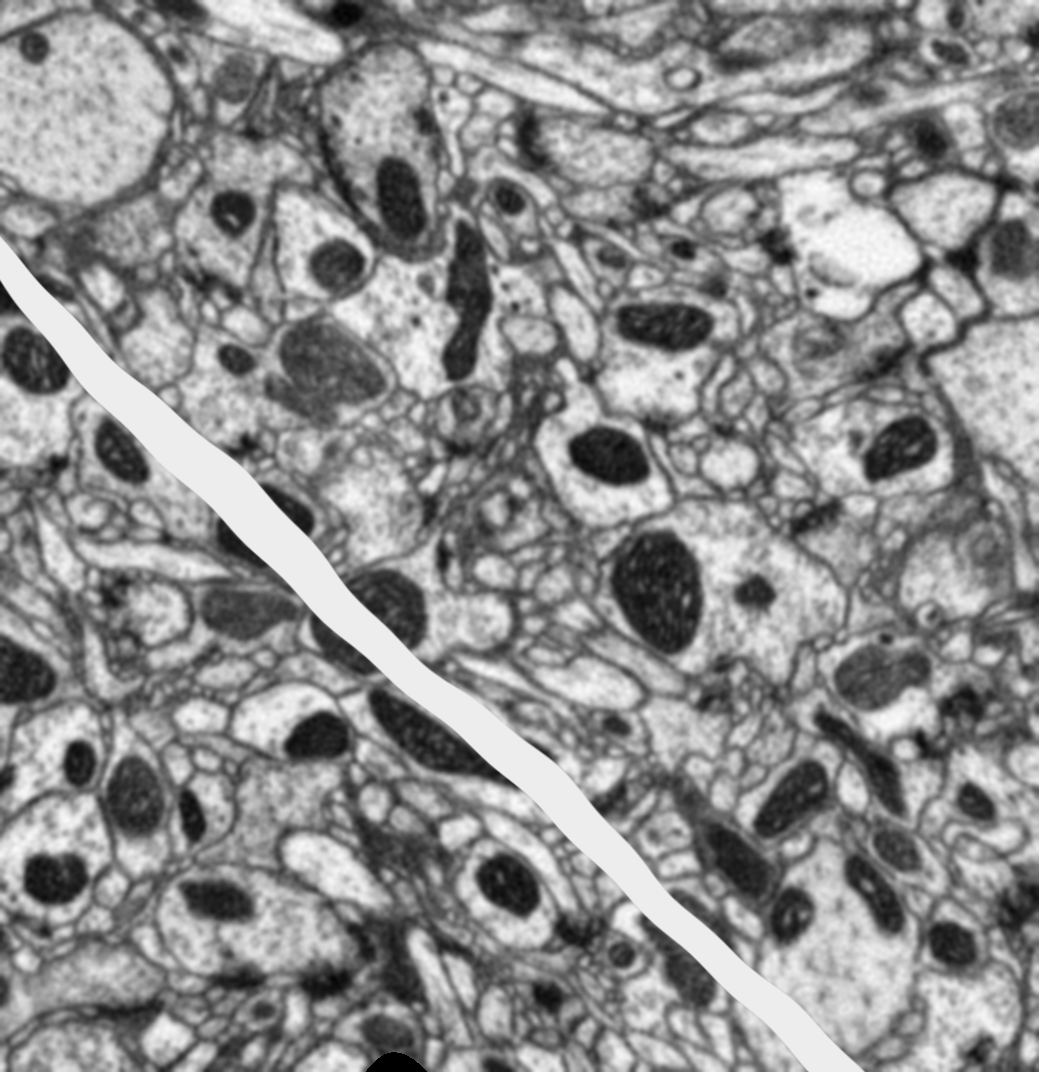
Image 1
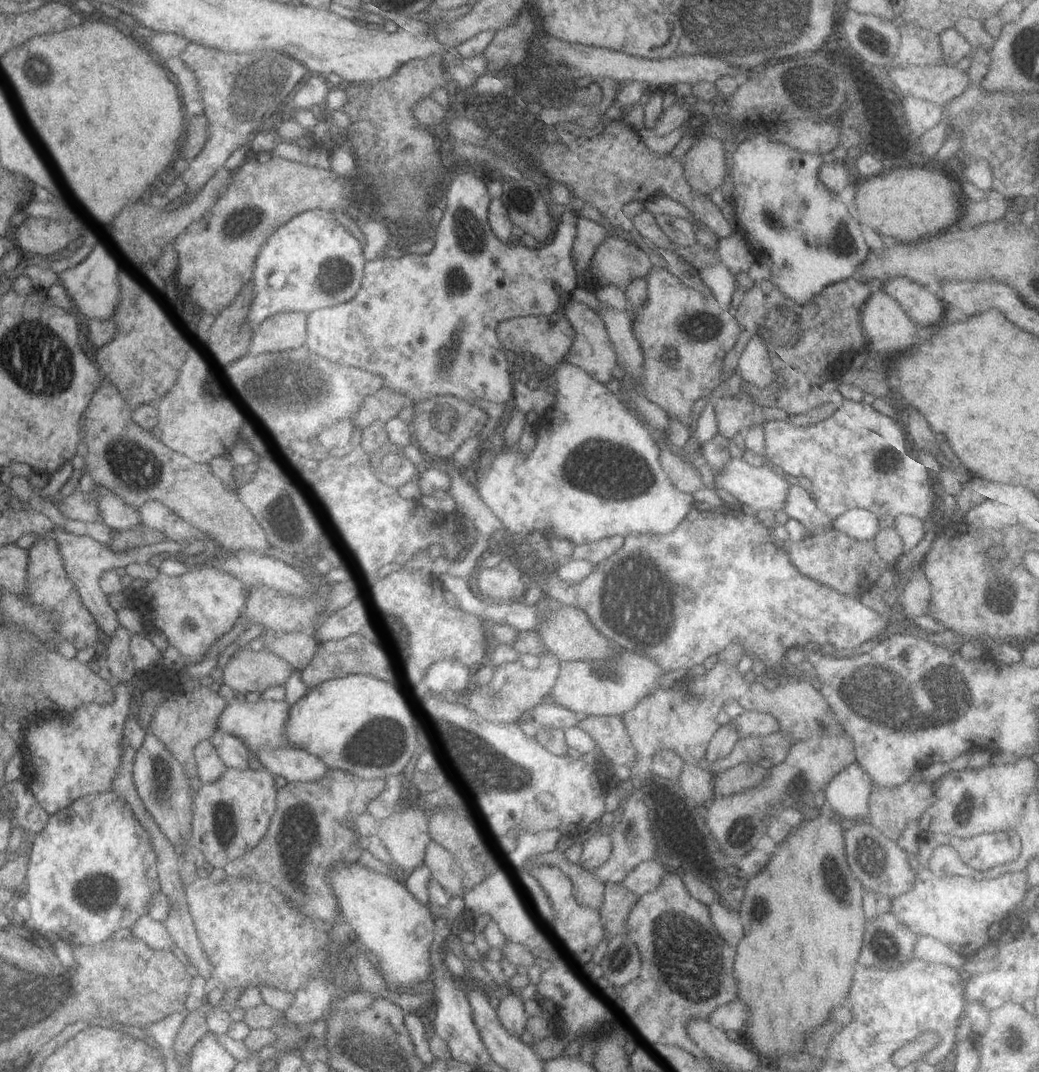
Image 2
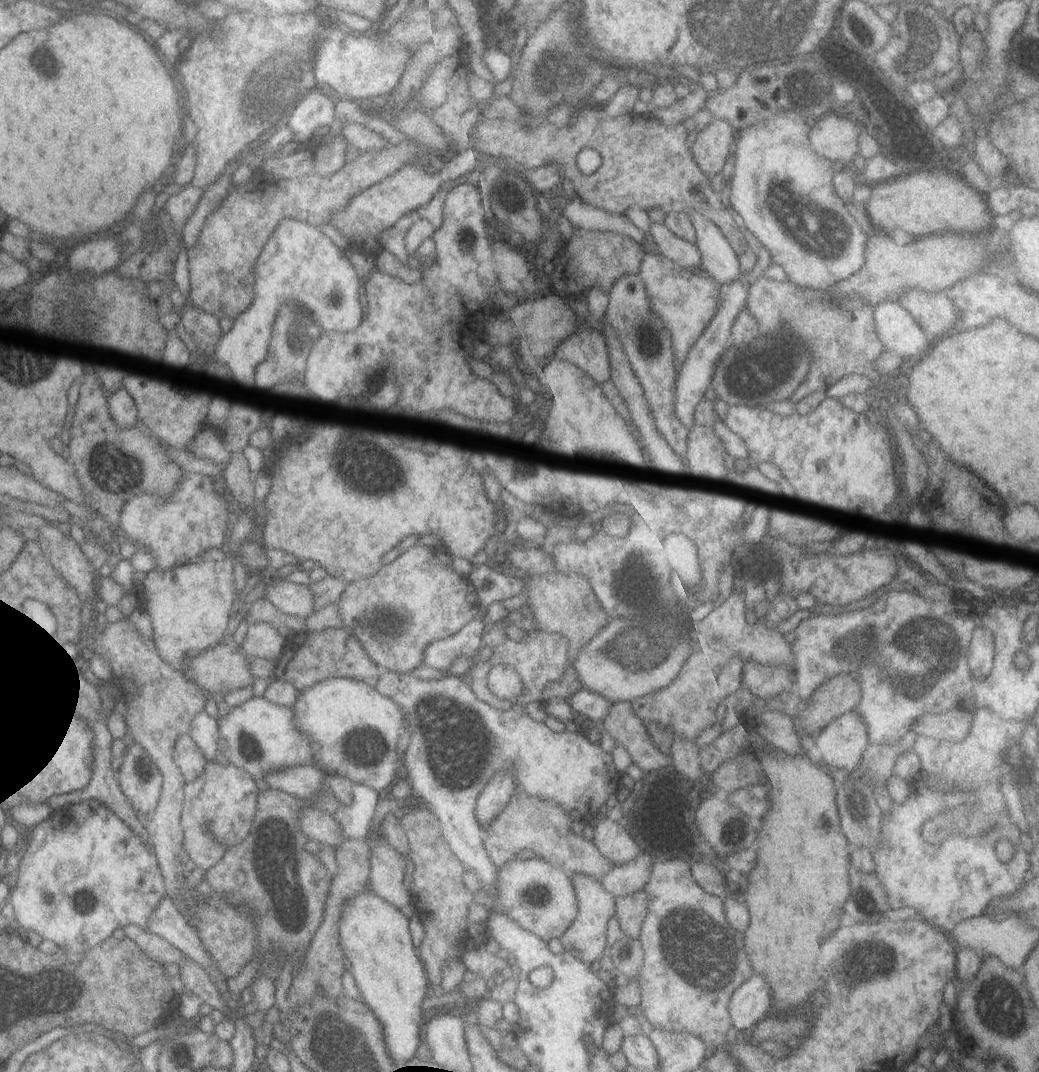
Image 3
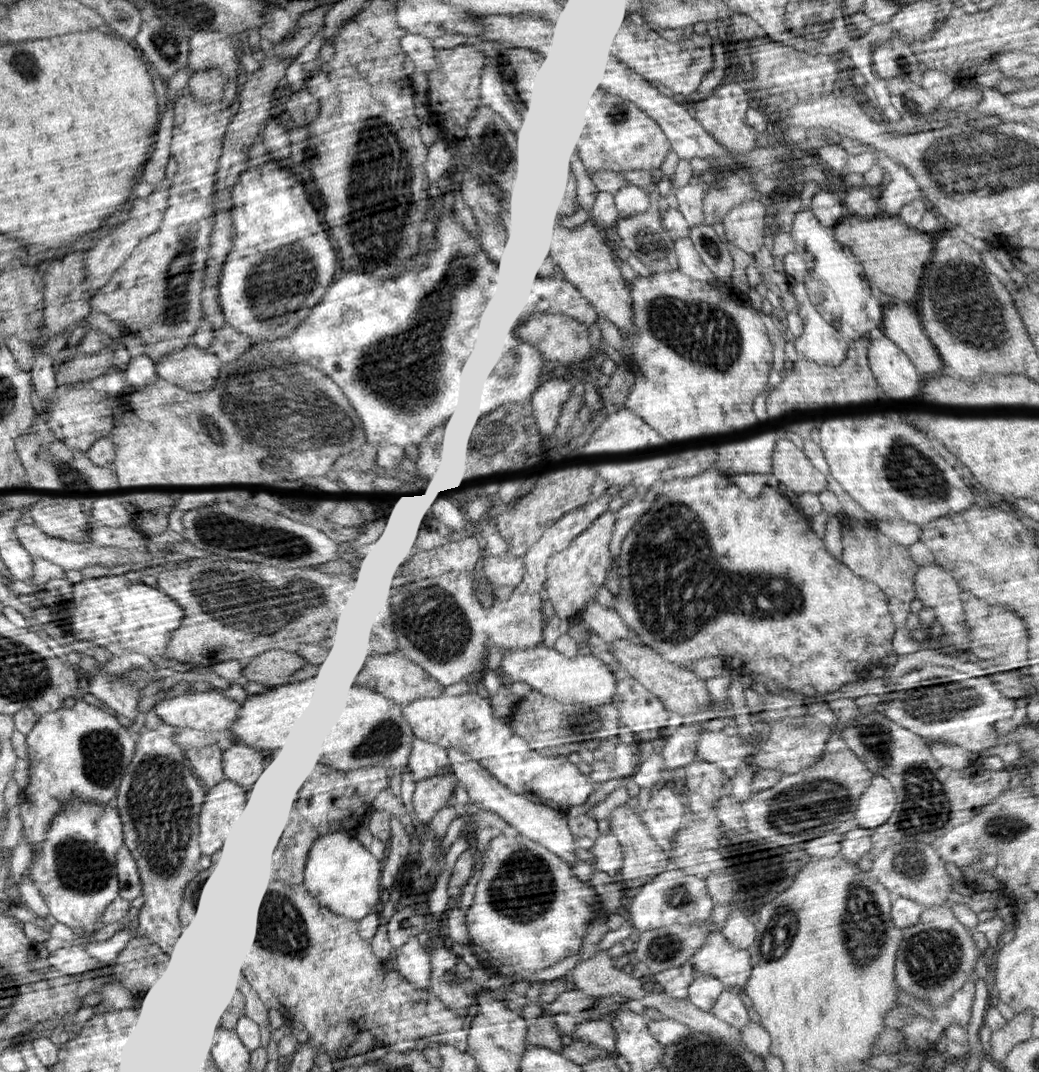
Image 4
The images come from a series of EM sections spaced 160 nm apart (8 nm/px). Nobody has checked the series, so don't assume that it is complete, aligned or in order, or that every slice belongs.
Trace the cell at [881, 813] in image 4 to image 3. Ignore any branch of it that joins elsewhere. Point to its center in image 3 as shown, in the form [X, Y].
[842, 745]

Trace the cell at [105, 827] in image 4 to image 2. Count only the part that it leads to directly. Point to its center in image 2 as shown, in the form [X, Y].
[92, 871]

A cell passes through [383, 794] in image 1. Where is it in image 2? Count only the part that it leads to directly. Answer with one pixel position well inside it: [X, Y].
[407, 832]

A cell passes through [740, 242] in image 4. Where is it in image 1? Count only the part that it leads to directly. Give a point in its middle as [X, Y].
[731, 210]

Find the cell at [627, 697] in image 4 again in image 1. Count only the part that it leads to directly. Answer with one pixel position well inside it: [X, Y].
[677, 730]

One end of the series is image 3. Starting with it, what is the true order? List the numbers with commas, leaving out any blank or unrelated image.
3, 2, 1, 4

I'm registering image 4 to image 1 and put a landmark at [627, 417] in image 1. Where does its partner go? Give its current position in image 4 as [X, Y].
[671, 428]

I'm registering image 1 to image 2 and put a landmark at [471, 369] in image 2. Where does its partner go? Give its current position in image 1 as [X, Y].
[481, 361]

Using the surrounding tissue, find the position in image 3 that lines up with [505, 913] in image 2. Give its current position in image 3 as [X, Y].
[483, 925]

